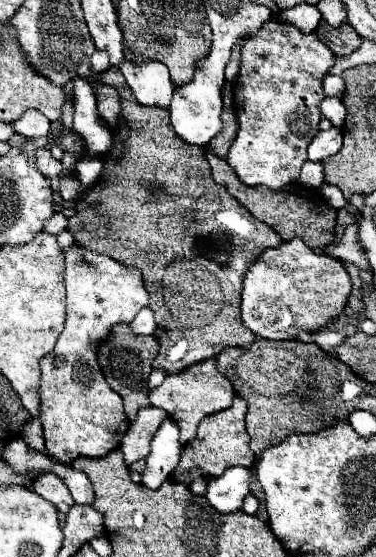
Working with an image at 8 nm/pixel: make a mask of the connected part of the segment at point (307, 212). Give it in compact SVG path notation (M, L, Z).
M206 148L206 160L208 160L210 168L212 168L214 182L226 186L226 190L228 190L228 194L232 198L236 198L256 220L272 226L280 234L280 238L284 242L292 240L292 236L304 240L304 244L310 246L310 248L324 248L324 246L328 246L332 242L336 210L324 200L324 196L318 190L306 188L306 186L302 186L298 182L294 182L290 186L284 186L284 188L278 188L278 190L270 190L266 186L246 186L244 182L240 182L240 178L228 166L228 162L218 158L208 148Z

